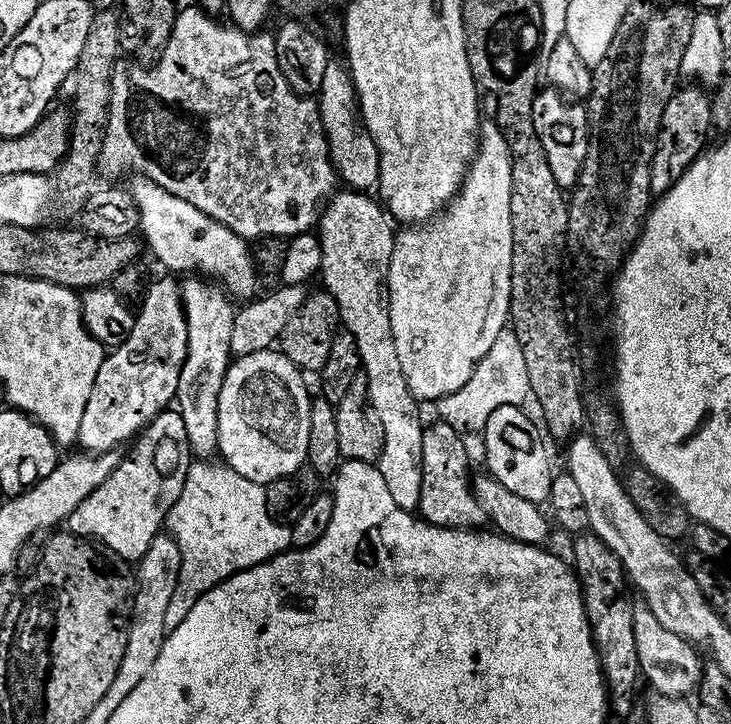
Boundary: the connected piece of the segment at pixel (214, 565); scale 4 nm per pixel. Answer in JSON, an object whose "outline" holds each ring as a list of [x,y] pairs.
{"outline":[[[216,462],[193,463],[186,486],[166,521],[167,531],[182,554],[178,590],[174,590],[174,598],[170,598],[170,607],[166,609],[168,633],[186,622],[186,614],[210,590],[239,572],[283,556],[293,547],[291,527],[279,524],[270,514],[265,485],[242,478],[242,474],[223,463],[212,463]]]}

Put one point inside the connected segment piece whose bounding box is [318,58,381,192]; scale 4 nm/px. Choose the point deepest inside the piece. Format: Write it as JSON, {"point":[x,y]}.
{"point":[357,158]}

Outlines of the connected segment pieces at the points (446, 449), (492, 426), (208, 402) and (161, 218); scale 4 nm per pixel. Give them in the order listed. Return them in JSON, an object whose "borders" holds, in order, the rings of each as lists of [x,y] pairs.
{"borders":[[[[438,420],[435,423],[425,429],[423,436],[423,480],[419,515],[436,528],[479,529],[488,519],[483,505],[471,490],[470,456],[464,442],[465,437],[444,421]]],[[[502,406],[502,410],[498,410],[484,427],[482,439],[488,451],[487,471],[493,480],[506,486],[506,490],[518,494],[518,498],[526,498],[526,502],[531,504],[543,505],[544,499],[553,495],[552,456],[548,453],[548,444],[539,426],[524,411],[523,407]]],[[[204,278],[185,280],[182,291],[188,324],[189,354],[182,368],[181,384],[178,386],[175,403],[182,422],[186,422],[186,434],[190,438],[193,453],[200,458],[212,458],[217,455],[220,446],[218,404],[222,398],[226,374],[234,363],[232,339],[238,308],[233,297],[223,287]]],[[[137,175],[133,180],[136,181],[130,184],[130,191],[140,211],[139,231],[148,235],[153,254],[169,268],[169,273],[188,272],[184,274],[203,274],[217,281],[224,280],[220,281],[223,287],[237,301],[252,302],[257,299],[262,277],[249,241],[243,240],[217,220],[211,220],[202,214],[202,210],[190,206],[190,202],[182,202],[182,198],[162,190],[162,186],[153,180],[147,180],[142,175]]]]}

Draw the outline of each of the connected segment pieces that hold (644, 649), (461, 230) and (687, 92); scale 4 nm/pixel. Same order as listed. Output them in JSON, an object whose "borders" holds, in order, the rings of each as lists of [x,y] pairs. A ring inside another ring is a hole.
{"borders":[[[[637,605],[633,612],[641,675],[647,681],[650,680],[656,690],[655,693],[661,697],[683,700],[691,697],[690,694],[695,695],[699,691],[705,669],[697,647],[662,627],[647,605]]],[[[495,122],[483,125],[480,133],[478,155],[472,161],[472,169],[464,182],[460,193],[448,205],[446,211],[436,219],[427,221],[419,226],[408,226],[396,238],[393,261],[390,265],[389,292],[390,292],[390,322],[393,323],[394,343],[398,348],[398,357],[402,362],[402,371],[413,395],[420,402],[433,400],[439,402],[450,394],[462,390],[466,382],[474,374],[474,370],[490,354],[490,346],[498,342],[498,334],[502,334],[510,324],[512,314],[512,267],[514,266],[514,222],[510,218],[510,198],[512,197],[512,155],[506,138],[500,133],[500,127]]],[[[700,86],[681,87],[670,98],[662,126],[656,139],[656,153],[652,163],[652,190],[657,197],[664,196],[690,170],[690,166],[703,156],[709,147],[708,135],[713,135],[711,110],[713,97]]]]}

